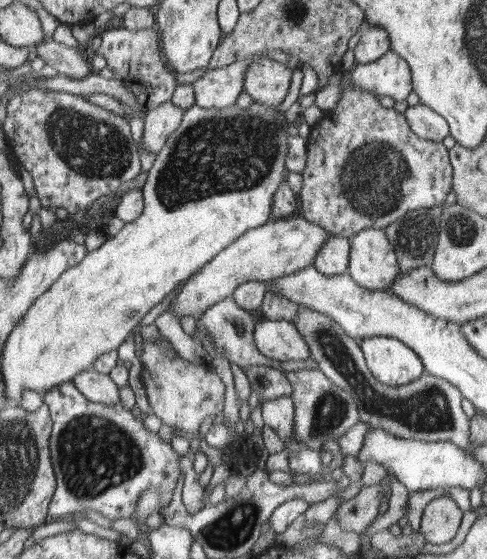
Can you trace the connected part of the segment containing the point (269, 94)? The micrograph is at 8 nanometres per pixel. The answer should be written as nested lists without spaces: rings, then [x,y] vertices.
[[[258,58],[248,66],[245,77],[245,90],[255,102],[262,102],[266,107],[278,107],[288,94],[290,80],[292,80],[292,70],[286,68],[284,62],[280,63],[278,59],[274,58]]]

